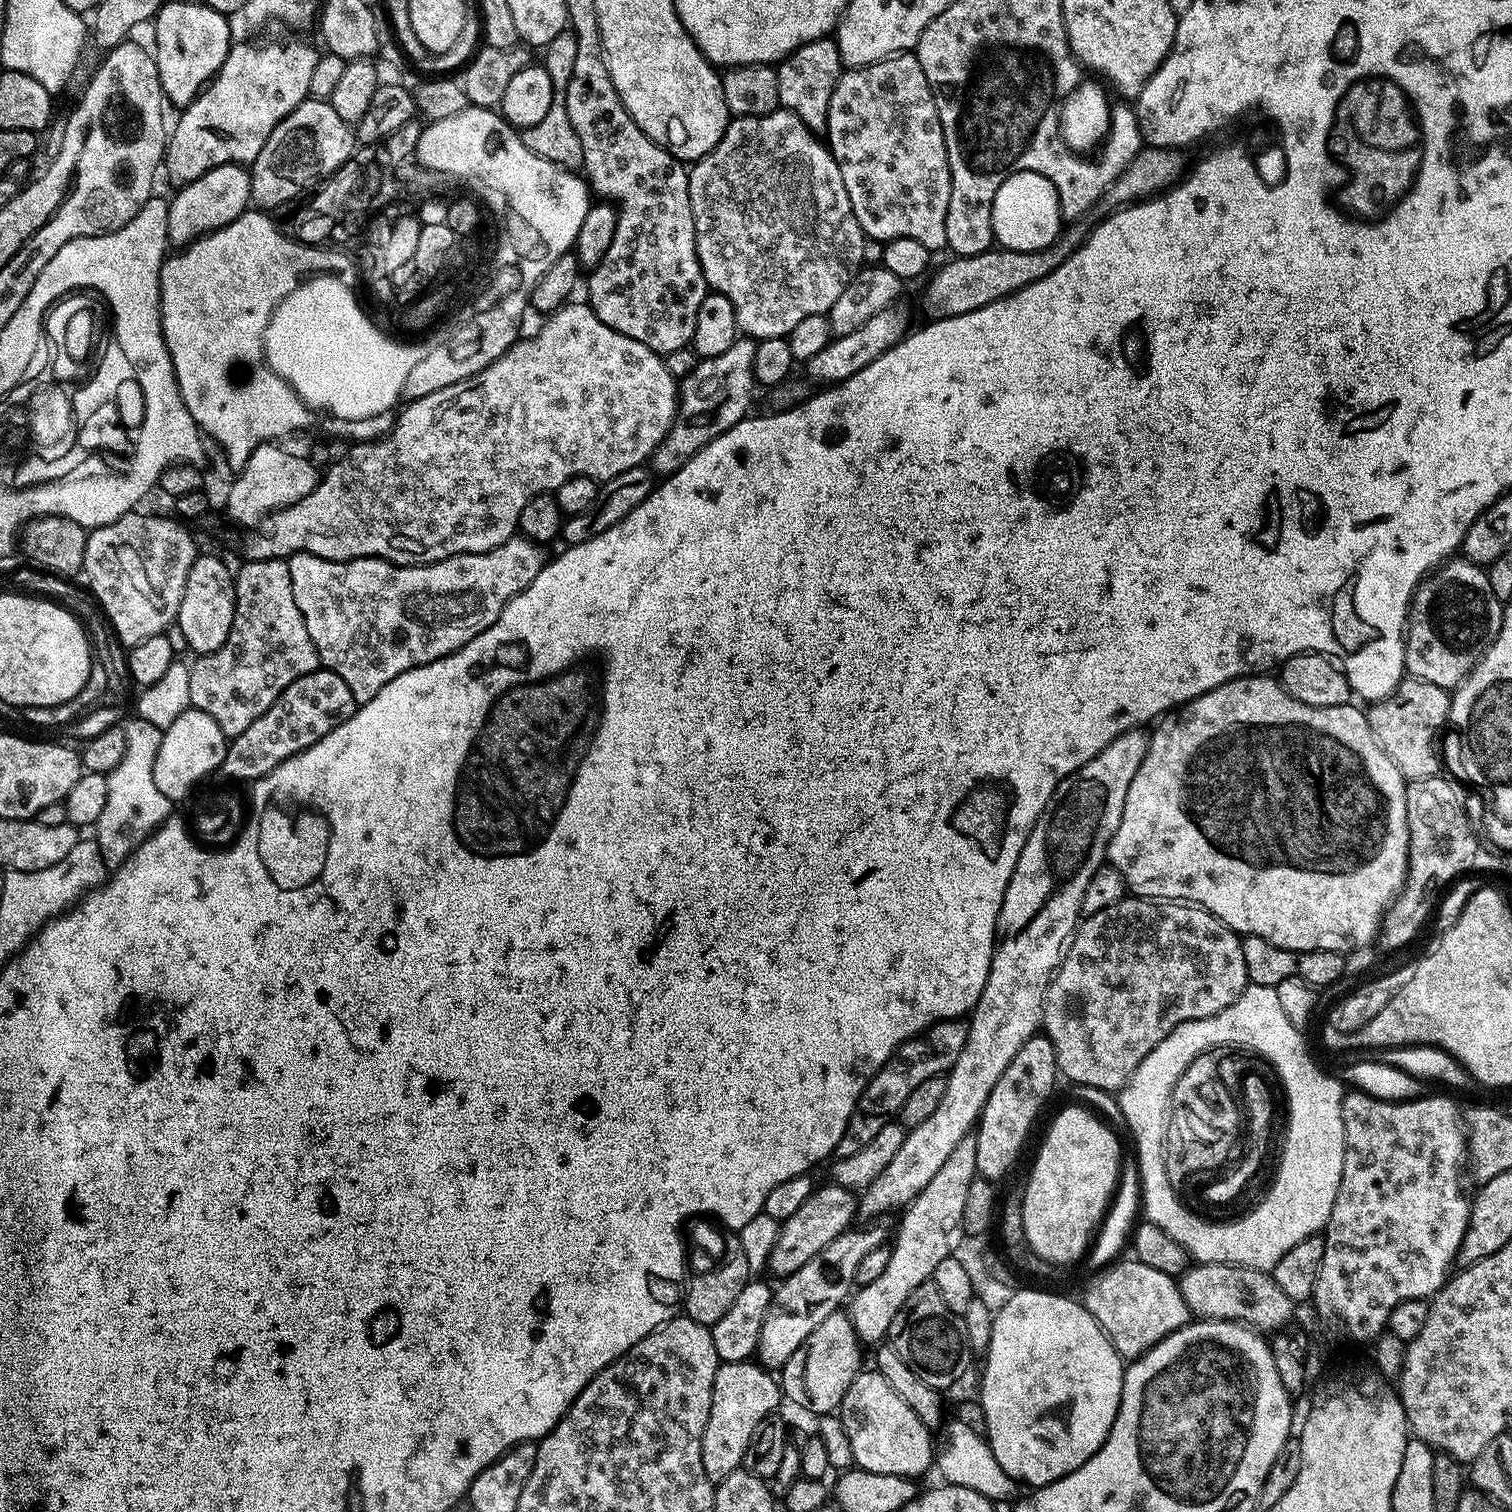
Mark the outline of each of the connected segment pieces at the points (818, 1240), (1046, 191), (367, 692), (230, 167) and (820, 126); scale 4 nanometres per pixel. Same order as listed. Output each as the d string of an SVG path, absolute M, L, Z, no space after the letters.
M828 1182L825 1188L820 1188L817 1192L809 1191L806 1199L794 1210L792 1216L779 1225L776 1241L770 1250L767 1271L773 1272L776 1278L783 1278L792 1272L797 1272L806 1262L810 1262L810 1258L814 1258L823 1248L830 1246L830 1242L834 1242L834 1238L838 1238L843 1232L847 1232L849 1228L853 1227L855 1220L852 1219L857 1219L857 1216L858 1196L853 1189L843 1188L835 1182Z
M1013 172L1004 180L991 207L991 230L999 247L1019 252L1039 252L1059 239L1062 205L1053 184L1036 173Z
M513 538L489 552L474 552L467 556L452 556L448 560L437 560L434 564L425 564L423 566L392 564L388 560L381 560L375 556L365 556L362 560L323 560L309 552L294 552L287 557L287 562L290 570L290 586L294 590L294 602L298 602L298 610L302 614L302 618L306 622L306 630L318 650L318 658L321 665L327 671L338 674L338 678L342 678L342 682L346 682L346 686L350 686L354 698L358 702L363 702L374 698L374 694L378 690L382 690L382 686L386 686L386 682L398 678L398 674L402 674L411 668L417 668L423 664L440 660L452 652L459 652L463 644L471 644L477 638L483 637L487 633L488 627L496 623L505 604L513 596L520 593L532 580L533 576L540 573L540 569L546 563L546 556L543 556L540 552L543 551L533 544L531 540Z
M223 164L198 178L183 185L176 197L168 200L168 242L172 246L187 246L199 240L209 232L216 232L230 222L234 222L243 212L249 211L252 198L252 174L243 164Z
M825 38L802 45L797 52L792 52L779 61L776 68L780 108L795 112L811 132L827 133L830 94L834 94L834 86L840 81L841 71L835 39Z

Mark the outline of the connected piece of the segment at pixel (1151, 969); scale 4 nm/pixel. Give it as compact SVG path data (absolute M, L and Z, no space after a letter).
M1129 895L1123 900L1114 902L1114 906L1106 906L1106 910L1098 910L1098 914L1085 916L1077 923L1063 953L1060 967L1048 983L1048 989L1044 995L1044 1019L1042 1021L1043 1031L1051 1040L1056 1051L1056 1067L1059 1075L1076 1084L1085 1084L1088 1088L1101 1088L1104 1092L1115 1093L1124 1087L1134 1074L1134 1070L1178 1026L1186 1022L1194 1022L1202 1018L1210 1018L1226 1006L1230 1006L1244 993L1250 981L1246 970L1246 958L1242 958L1241 937L1227 928L1213 912L1201 908L1198 904L1190 904L1178 900L1149 900L1139 896Z

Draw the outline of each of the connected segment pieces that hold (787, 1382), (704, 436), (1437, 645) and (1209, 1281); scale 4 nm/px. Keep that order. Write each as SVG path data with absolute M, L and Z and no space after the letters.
M847 1311L832 1312L826 1318L822 1318L822 1322L818 1322L818 1326L806 1338L806 1342L802 1346L798 1346L798 1350L794 1350L794 1354L790 1354L790 1358L784 1363L782 1369L782 1375L784 1375L784 1380L782 1376L783 1395L787 1399L789 1396L798 1407L805 1408L808 1412L816 1412L815 1414L835 1413L840 1407L846 1390L862 1371L860 1351L862 1351L862 1345L856 1337L856 1331Z
M737 338L726 354L703 357L693 372L678 384L676 417L666 438L650 457L650 468L657 477L667 478L678 471L694 453L705 448L711 440L730 430L749 415L752 404L752 388L757 387L754 370L754 354L757 341Z
M1449 559L1420 581L1412 595L1412 607L1408 609L1404 637L1404 667L1407 675L1445 690L1456 689L1472 673L1472 667L1492 645L1504 621L1504 604L1494 594L1487 571L1468 559L1456 559Z
M1193 1263L1184 1269L1178 1277L1178 1285L1182 1298L1186 1302L1189 1313L1202 1320L1234 1320L1261 1334L1276 1334L1292 1320L1294 1302L1278 1290L1278 1282L1272 1280L1268 1272L1259 1272L1257 1268L1242 1268L1234 1264L1202 1264Z

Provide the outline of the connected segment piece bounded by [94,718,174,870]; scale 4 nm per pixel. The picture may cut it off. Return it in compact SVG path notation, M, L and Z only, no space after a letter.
M132 718L124 728L126 754L113 772L107 773L108 801L102 818L94 825L94 839L102 850L102 858L109 869L115 870L131 856L146 836L152 835L157 827L173 815L173 801L154 786L154 762L162 744L164 733L150 722Z

